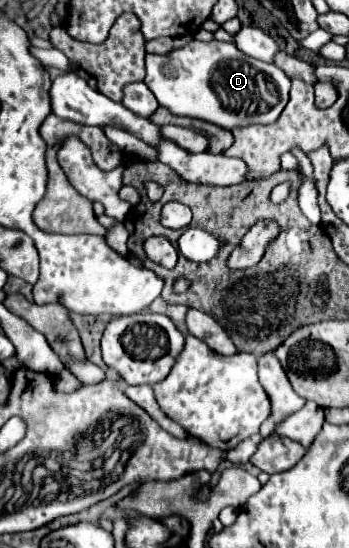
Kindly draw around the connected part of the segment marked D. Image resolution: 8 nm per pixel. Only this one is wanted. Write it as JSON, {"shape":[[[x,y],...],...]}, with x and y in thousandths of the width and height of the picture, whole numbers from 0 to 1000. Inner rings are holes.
{"shape":[[[564,75],[479,100],[421,100],[415,155],[438,166],[456,192],[501,210],[673,235],[696,228],[777,228],[799,217],[828,184],[834,144],[782,115],[702,104],[668,75]]]}

